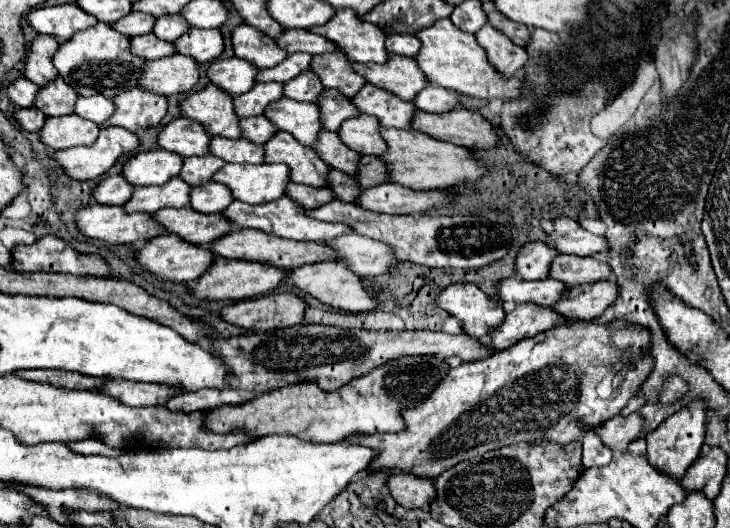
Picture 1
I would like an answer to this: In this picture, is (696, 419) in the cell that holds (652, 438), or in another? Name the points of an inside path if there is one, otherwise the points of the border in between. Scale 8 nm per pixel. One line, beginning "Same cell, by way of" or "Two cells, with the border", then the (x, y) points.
Same cell, by way of (695, 421)

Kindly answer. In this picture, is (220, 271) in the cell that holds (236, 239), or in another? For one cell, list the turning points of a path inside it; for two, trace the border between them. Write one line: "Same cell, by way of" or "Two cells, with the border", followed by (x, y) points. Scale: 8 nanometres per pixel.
Two cells, with the border (216, 257), (264, 262), (273, 264), (277, 268), (290, 270)

